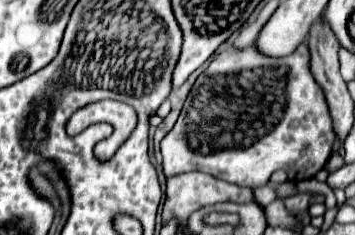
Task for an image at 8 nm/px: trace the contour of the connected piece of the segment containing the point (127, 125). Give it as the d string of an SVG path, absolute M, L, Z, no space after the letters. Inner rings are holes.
M98 101L98 103L90 103L82 109L78 109L66 123L66 133L78 135L82 133L88 125L98 123L98 121L106 121L110 123L116 133L126 133L130 135L130 131L136 127L136 111L120 101Z

